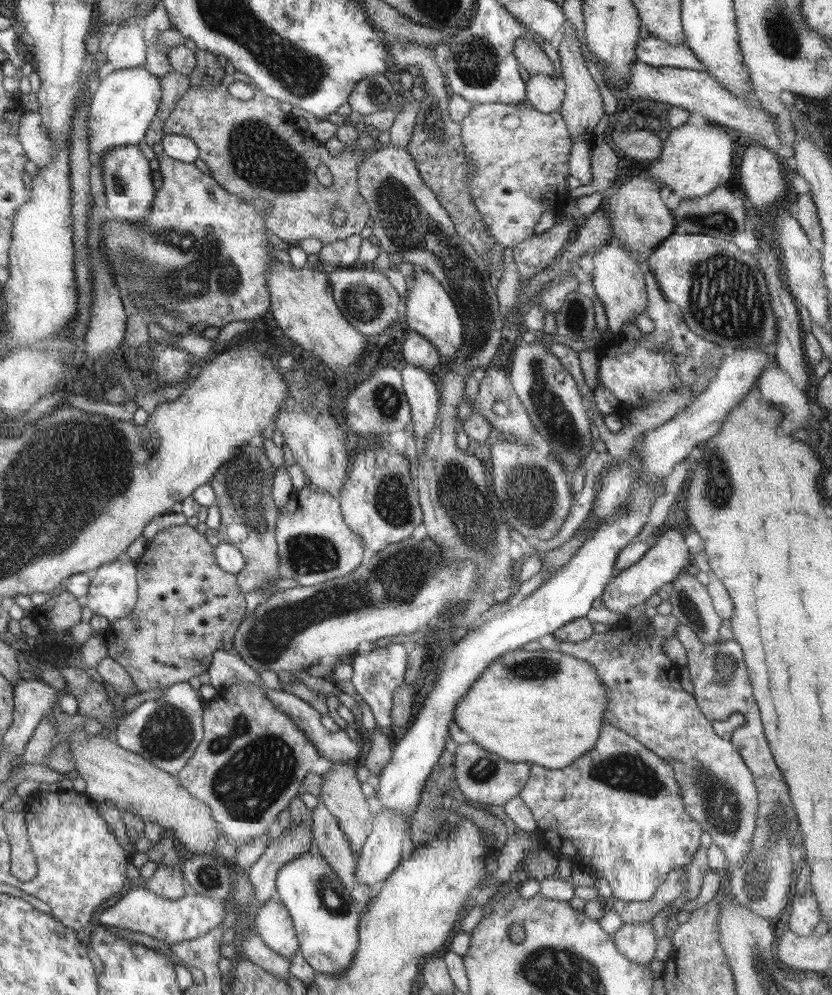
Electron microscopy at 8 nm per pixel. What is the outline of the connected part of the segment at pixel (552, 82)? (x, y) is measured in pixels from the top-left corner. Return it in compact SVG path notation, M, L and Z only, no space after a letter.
M542 74L530 76L526 92L527 103L544 114L559 111L565 97L562 85L555 78Z

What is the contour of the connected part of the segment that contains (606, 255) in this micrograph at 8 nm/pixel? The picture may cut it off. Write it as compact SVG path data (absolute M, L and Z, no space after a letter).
M609 243L600 250L594 251L592 260L594 264L592 284L605 308L608 328L612 332L618 332L626 322L634 323L636 315L646 310L648 297L643 270L638 259L617 243Z

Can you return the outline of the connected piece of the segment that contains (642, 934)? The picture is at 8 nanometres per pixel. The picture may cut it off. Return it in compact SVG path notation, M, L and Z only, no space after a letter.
M651 921L625 924L612 934L612 938L632 964L649 966L655 958L657 939Z

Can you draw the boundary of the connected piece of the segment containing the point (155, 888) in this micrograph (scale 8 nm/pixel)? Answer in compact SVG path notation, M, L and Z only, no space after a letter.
M160 863L154 874L141 882L158 896L167 899L178 900L185 895L181 864L170 867Z

